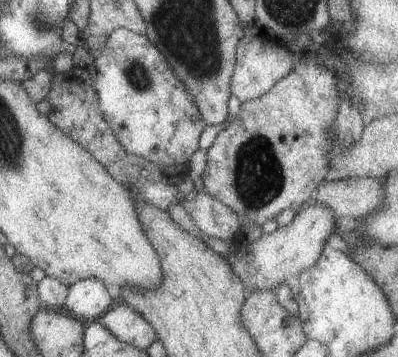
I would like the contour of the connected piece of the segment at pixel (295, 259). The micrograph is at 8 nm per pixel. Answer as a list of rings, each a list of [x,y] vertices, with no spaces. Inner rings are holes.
[[[311,201],[296,212],[289,225],[278,226],[270,234],[262,233],[250,245],[232,242],[229,245],[232,254],[223,257],[245,288],[248,287],[253,292],[275,291],[278,285],[286,284],[289,278],[298,276],[303,269],[309,269],[319,259],[323,245],[335,231],[335,219],[336,215],[329,207]]]

